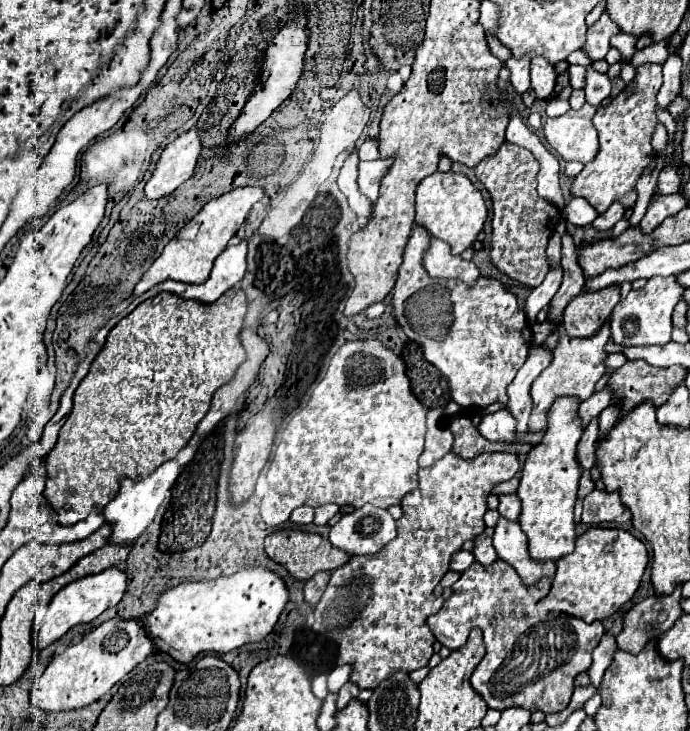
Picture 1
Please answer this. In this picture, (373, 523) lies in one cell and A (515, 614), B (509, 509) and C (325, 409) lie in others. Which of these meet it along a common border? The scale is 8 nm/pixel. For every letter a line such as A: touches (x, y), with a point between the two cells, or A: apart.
A: apart
B: apart
C: touches (372, 504)

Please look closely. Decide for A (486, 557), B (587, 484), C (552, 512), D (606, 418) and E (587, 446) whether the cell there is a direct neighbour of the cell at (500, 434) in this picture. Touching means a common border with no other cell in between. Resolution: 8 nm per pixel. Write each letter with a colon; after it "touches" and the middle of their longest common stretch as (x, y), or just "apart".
A: apart
B: apart
C: touches (540, 440)
D: apart
E: apart

